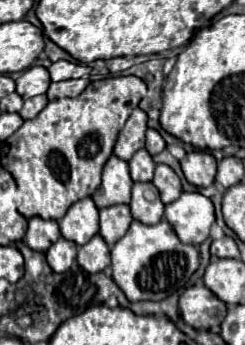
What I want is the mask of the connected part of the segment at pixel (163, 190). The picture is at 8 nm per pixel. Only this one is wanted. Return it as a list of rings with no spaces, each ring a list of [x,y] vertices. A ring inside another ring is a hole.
[[[157,164],[153,184],[159,190],[163,204],[171,204],[181,196],[181,180],[167,164]]]

